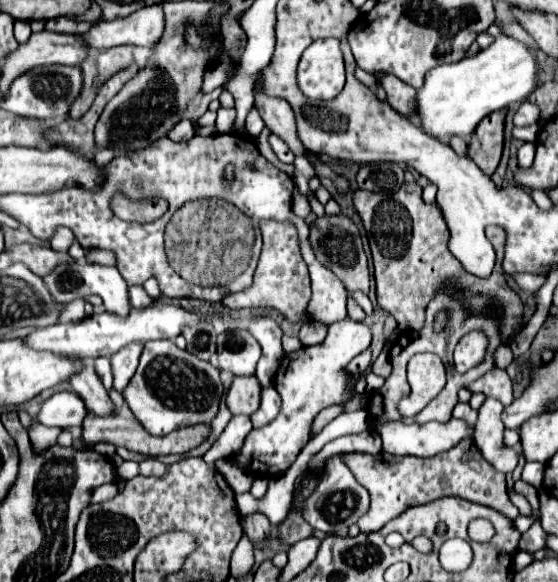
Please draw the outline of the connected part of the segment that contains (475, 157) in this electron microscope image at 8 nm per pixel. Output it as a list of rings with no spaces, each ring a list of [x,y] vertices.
[[[507,110],[493,112],[491,116],[485,116],[479,122],[479,128],[475,128],[471,140],[469,140],[469,150],[467,156],[487,174],[491,176],[501,160],[501,150],[503,150],[503,120],[505,120]]]

